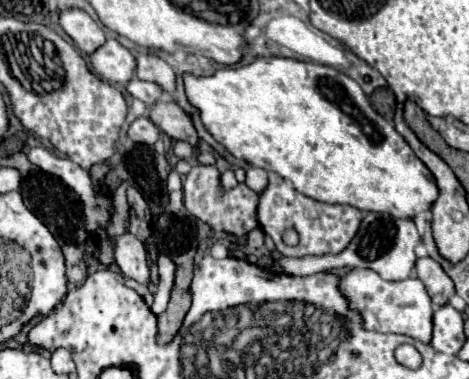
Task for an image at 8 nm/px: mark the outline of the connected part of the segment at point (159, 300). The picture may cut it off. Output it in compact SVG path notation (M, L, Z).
M160 254L156 262L158 264L158 286L156 286L156 294L154 294L154 304L152 304L152 312L158 316L166 310L172 288L174 288L174 274L176 274L176 264L170 256Z

